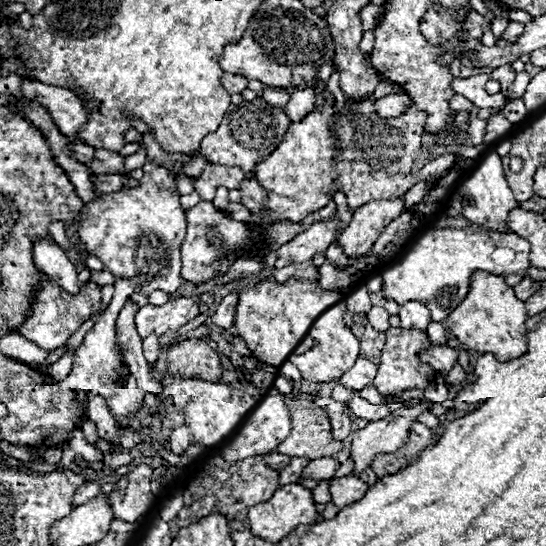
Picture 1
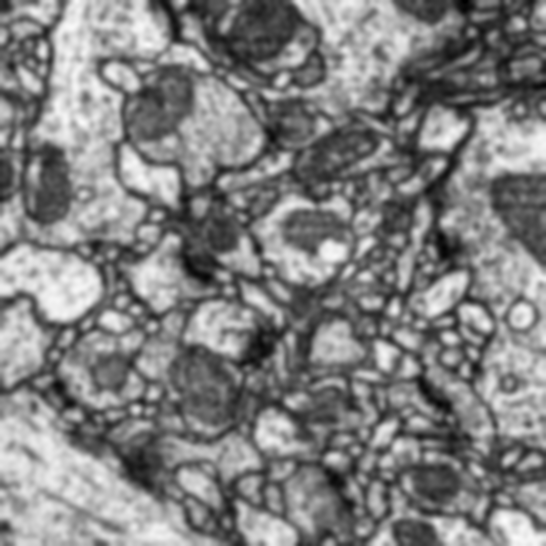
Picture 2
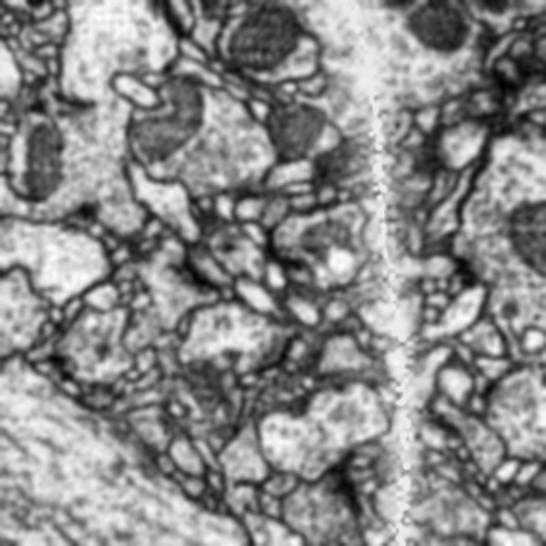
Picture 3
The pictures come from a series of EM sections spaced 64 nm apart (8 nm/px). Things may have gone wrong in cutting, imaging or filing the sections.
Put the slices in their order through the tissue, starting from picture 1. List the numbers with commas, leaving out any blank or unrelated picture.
1, 3, 2

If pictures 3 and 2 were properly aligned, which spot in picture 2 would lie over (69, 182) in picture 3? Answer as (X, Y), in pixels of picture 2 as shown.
(77, 208)

